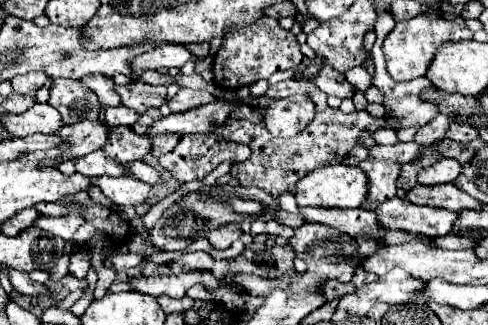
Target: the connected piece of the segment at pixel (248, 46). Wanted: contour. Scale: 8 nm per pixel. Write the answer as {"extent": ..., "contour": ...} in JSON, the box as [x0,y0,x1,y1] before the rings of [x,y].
{"extent":[212,16,302,88],"contour":[[[262,16],[252,26],[228,34],[228,42],[218,50],[212,72],[216,74],[216,84],[224,88],[242,88],[250,86],[262,78],[270,78],[278,70],[296,68],[302,62],[302,52],[296,36],[290,30],[284,30],[278,20]]]}

